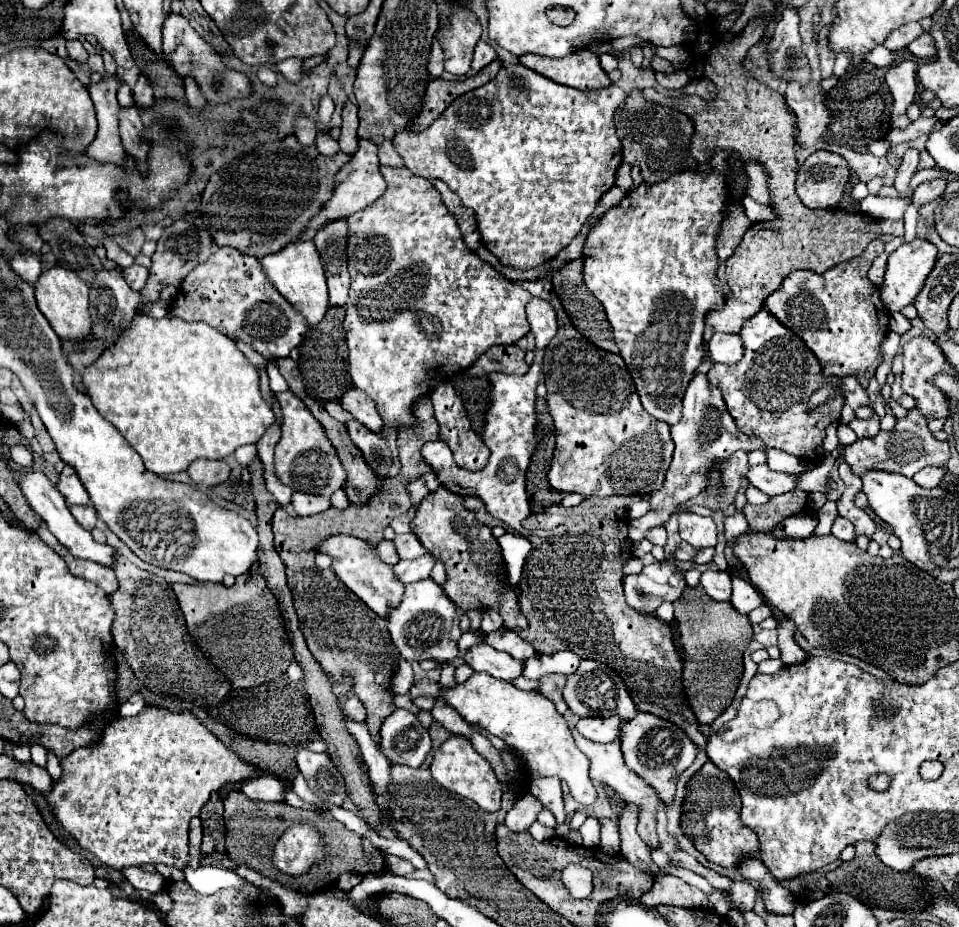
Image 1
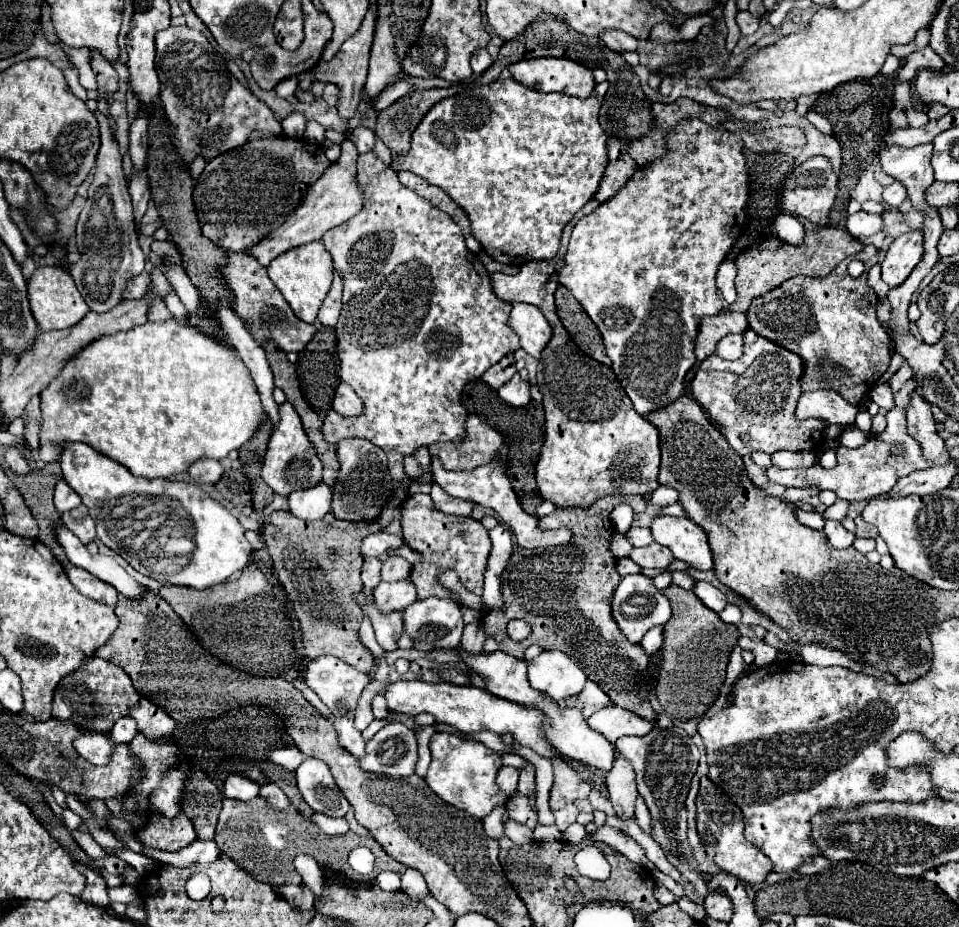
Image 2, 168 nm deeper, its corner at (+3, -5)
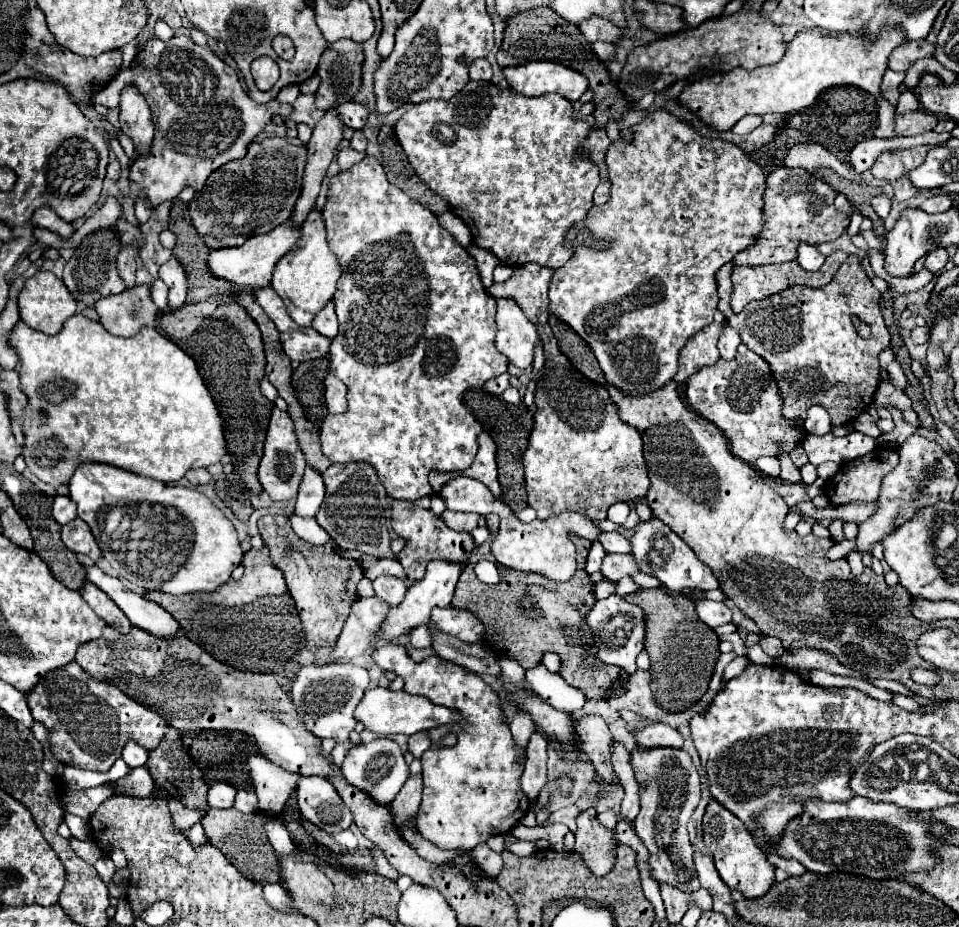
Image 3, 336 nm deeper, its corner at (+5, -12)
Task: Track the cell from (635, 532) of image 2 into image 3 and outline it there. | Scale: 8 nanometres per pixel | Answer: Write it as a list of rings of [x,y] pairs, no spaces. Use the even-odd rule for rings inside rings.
[[[603,532],[595,538],[595,542],[599,542],[607,554],[617,554],[617,552],[629,552],[631,550],[631,544],[629,540],[619,534],[619,532]]]

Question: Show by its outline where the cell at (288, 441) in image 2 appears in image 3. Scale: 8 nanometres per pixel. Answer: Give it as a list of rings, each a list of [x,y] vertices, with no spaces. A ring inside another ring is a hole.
[[[273,408],[273,414],[269,418],[269,428],[267,428],[267,438],[265,438],[265,450],[263,450],[263,458],[259,462],[259,472],[257,472],[259,482],[273,500],[291,500],[297,496],[303,470],[305,470],[305,456],[297,444],[293,422],[287,412]]]

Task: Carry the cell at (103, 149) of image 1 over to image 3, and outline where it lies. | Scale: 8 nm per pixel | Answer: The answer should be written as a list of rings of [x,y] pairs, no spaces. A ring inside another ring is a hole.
[[[103,228],[99,230],[95,236],[91,236],[89,240],[85,240],[73,254],[73,258],[65,264],[65,272],[63,272],[63,282],[69,288],[69,292],[81,300],[83,304],[87,304],[89,308],[95,306],[95,302],[103,296],[113,296],[119,294],[123,290],[123,280],[119,278],[117,270],[115,270],[115,258],[121,250],[119,240],[115,238],[115,232],[111,228]]]

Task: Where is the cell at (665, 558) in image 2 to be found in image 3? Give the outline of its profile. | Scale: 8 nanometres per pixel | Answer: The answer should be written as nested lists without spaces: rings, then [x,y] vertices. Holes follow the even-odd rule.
[[[607,554],[601,564],[601,576],[609,582],[619,582],[623,576],[633,576],[639,572],[637,562],[631,554]]]

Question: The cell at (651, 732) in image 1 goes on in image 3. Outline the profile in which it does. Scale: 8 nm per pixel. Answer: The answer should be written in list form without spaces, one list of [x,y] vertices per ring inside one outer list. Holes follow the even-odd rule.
[[[651,748],[645,752],[633,750],[633,768],[635,776],[639,782],[645,782],[641,788],[641,812],[635,818],[635,832],[643,840],[643,844],[649,850],[649,870],[651,876],[657,882],[667,882],[669,886],[675,886],[683,892],[695,892],[699,890],[699,878],[695,874],[693,866],[693,850],[687,834],[687,820],[691,818],[693,810],[697,808],[701,800],[701,786],[699,786],[699,774],[691,762],[691,756],[685,750],[675,750],[675,748]]]

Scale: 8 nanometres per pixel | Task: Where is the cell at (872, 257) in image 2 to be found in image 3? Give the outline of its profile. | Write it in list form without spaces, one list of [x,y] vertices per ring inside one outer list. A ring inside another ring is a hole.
[[[849,256],[827,286],[791,286],[747,304],[741,314],[733,312],[725,320],[739,330],[749,350],[771,366],[771,374],[783,398],[785,418],[803,422],[807,410],[819,404],[831,414],[833,426],[841,426],[851,424],[873,404],[879,382],[879,352],[891,342],[881,316],[879,298],[881,294],[863,272],[859,258]],[[853,316],[871,328],[869,338],[857,334]]]

